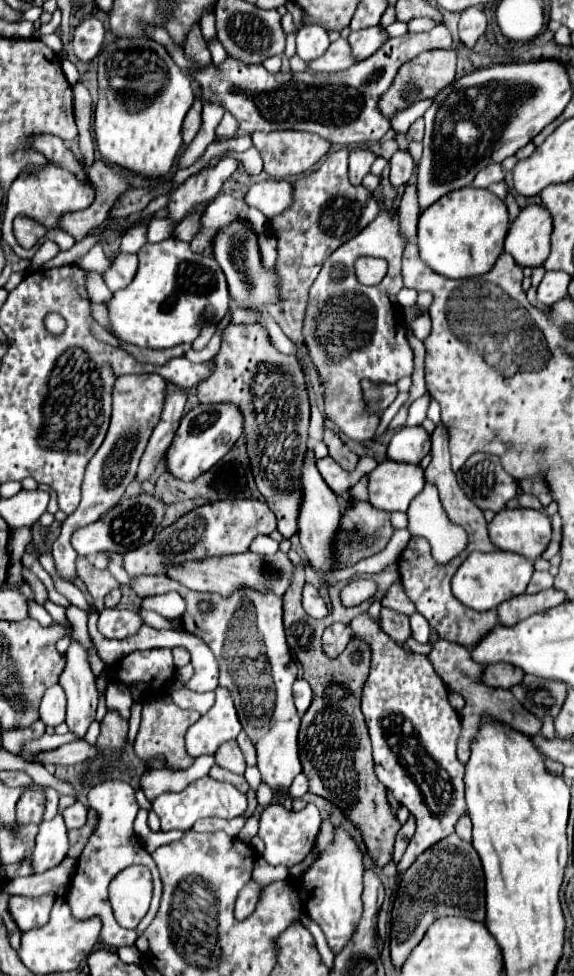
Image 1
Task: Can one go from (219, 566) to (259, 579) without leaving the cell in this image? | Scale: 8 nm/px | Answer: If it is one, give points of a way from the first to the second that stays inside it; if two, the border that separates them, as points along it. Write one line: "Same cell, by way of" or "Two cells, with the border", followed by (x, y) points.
Same cell, by way of (239, 572)

